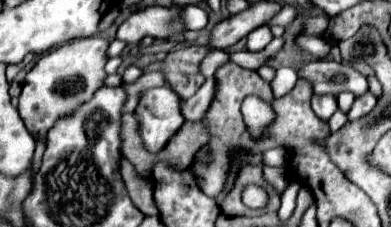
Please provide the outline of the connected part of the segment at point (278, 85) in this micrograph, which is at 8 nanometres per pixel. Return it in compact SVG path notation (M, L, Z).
M280 68L280 70L276 70L276 76L274 76L274 80L270 82L274 96L280 98L280 96L288 94L288 92L294 88L296 80L298 80L298 74L296 74L292 68Z

